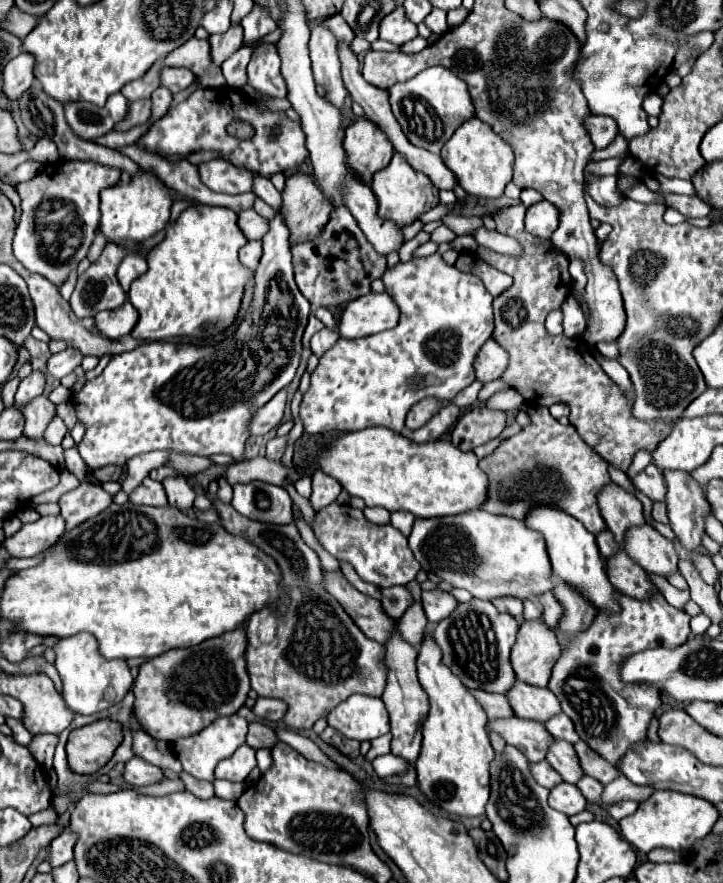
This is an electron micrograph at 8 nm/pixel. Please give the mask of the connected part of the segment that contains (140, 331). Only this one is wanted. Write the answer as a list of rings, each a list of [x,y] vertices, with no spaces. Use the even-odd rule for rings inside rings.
[[[203,204],[183,210],[177,222],[167,228],[165,240],[147,256],[149,270],[131,284],[129,302],[139,312],[131,336],[145,342],[177,336],[201,340],[225,332],[225,326],[233,326],[239,316],[245,286],[255,276],[237,258],[245,242],[233,210]]]

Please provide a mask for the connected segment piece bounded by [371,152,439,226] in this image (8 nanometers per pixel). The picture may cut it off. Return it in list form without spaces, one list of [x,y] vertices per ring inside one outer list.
[[[399,152],[393,154],[387,168],[375,172],[371,188],[375,188],[375,194],[379,194],[379,212],[383,212],[383,216],[391,216],[391,220],[399,220],[403,226],[411,224],[421,212],[427,212],[439,204],[439,188],[431,184],[429,176],[411,168],[411,164],[407,164],[405,156]]]

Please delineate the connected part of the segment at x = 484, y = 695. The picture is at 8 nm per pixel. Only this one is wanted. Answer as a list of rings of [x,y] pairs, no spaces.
[[[469,690],[477,702],[483,706],[485,714],[489,718],[503,718],[503,716],[513,716],[507,698],[503,694],[491,694],[491,692],[483,692],[483,690]]]

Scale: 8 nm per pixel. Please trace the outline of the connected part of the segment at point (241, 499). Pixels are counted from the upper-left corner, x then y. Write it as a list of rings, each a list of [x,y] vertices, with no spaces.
[[[235,484],[233,486],[233,508],[257,522],[267,524],[291,524],[291,498],[281,486],[273,484]]]

